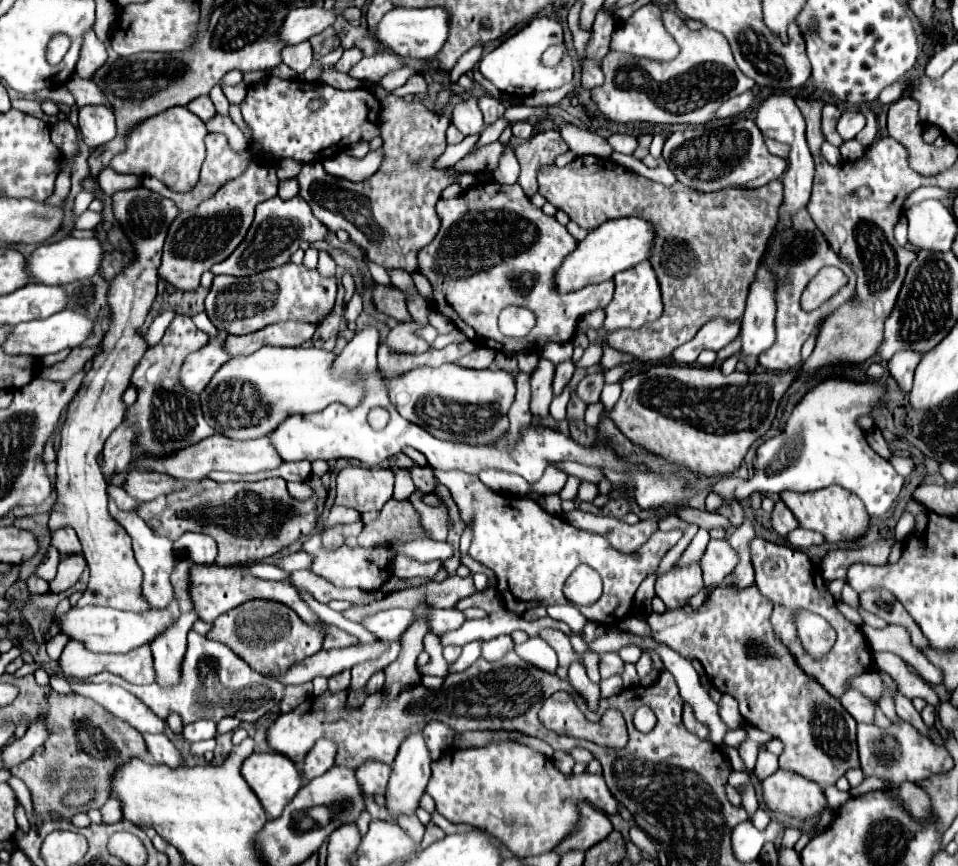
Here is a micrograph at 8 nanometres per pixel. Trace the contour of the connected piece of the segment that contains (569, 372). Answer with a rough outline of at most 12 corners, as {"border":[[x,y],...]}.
{"border":[[566,360],[556,366],[554,394],[560,394],[571,380],[576,368]]}

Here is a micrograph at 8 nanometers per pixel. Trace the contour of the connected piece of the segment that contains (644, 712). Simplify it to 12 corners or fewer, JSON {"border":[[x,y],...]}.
{"border":[[647,706],[634,714],[634,726],[649,732],[656,724],[656,716]]}

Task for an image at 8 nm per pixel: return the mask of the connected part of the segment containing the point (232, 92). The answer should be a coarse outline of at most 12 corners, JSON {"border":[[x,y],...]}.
{"border":[[222,84],[224,96],[230,104],[242,104],[246,84]]}

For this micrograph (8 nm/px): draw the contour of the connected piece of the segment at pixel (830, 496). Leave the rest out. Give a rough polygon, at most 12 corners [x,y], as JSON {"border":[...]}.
{"border":[[838,486],[784,490],[802,528],[836,544],[870,524],[860,498]]}

